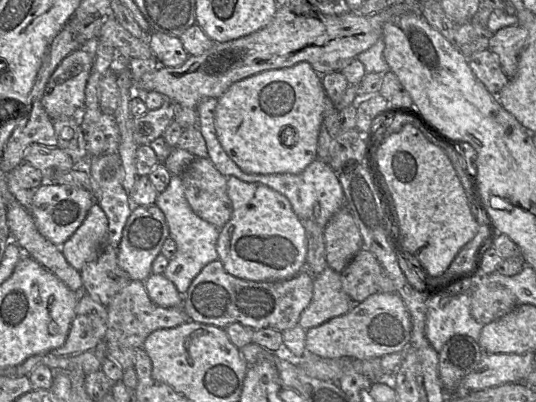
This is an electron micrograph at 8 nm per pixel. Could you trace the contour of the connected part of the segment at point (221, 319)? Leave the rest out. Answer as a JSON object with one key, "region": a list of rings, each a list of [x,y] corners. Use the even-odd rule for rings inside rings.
{"region":[[[218,259],[205,265],[192,280],[183,296],[183,308],[189,320],[193,322],[221,328],[232,323],[239,323],[254,330],[271,328],[283,332],[298,325],[301,313],[309,305],[313,296],[313,280],[314,276],[305,268],[295,276],[281,281],[256,282],[244,280],[229,274]]]}

